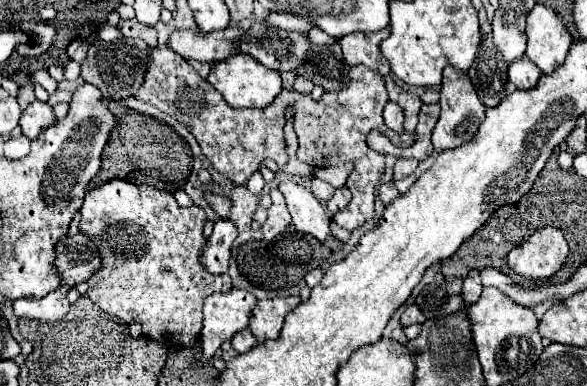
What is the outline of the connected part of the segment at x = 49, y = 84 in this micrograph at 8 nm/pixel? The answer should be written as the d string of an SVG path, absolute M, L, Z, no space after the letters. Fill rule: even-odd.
M40 69L40 71L36 71L36 73L32 73L31 79L34 83L40 83L48 93L54 93L56 91L56 81L48 75L48 71L44 71L44 69Z

